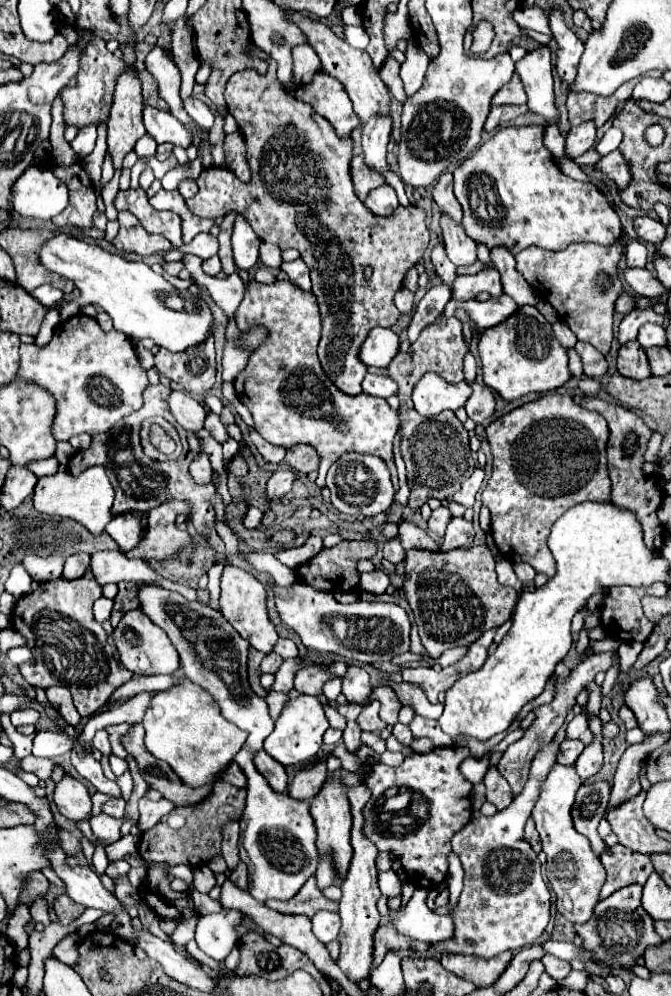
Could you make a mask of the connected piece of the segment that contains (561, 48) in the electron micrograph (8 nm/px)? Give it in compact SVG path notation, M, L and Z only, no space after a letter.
M554 5L550 11L550 29L552 29L552 37L558 43L556 69L558 69L560 77L564 79L564 83L570 85L576 77L576 69L578 69L578 61L580 61L580 55L584 51L584 45L568 29L568 25L564 21L564 11L560 5Z

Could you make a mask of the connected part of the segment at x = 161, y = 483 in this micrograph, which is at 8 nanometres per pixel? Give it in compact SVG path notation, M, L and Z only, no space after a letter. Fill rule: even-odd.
M158 383L158 385L148 385L144 391L144 407L134 411L132 415L120 419L120 423L116 423L116 427L112 427L112 431L108 431L108 435L94 435L92 437L92 445L88 449L80 449L72 455L68 469L72 475L78 475L82 471L86 471L88 467L94 465L102 465L106 469L106 475L116 491L116 501L112 505L112 515L122 515L128 511L136 511L136 513L148 513L150 509L166 503L166 501L186 501L190 503L190 513L198 519L212 519L214 511L210 507L210 497L216 495L214 485L196 485L192 475L188 473L188 465L192 463L192 459L202 451L198 439L192 433L186 433L174 419L174 415L170 413L168 407L168 395L172 393L170 387ZM148 417L164 417L166 421L170 421L178 431L180 431L180 439L182 439L182 455L176 461L154 461L144 457L142 447L140 447L140 425L144 419Z

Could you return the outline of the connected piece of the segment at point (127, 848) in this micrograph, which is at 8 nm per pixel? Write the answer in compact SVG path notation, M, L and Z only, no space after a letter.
M122 837L106 847L106 855L110 861L114 861L114 859L124 859L128 853L136 853L136 849L138 849L138 839Z

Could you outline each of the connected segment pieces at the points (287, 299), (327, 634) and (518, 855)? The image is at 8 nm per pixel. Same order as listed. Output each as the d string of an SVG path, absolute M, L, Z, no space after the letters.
M250 279L244 299L236 309L236 323L240 331L250 329L252 325L268 327L268 341L250 355L250 363L234 381L236 395L250 409L256 431L268 443L286 449L298 443L316 447L320 455L320 489L326 487L324 479L334 459L340 459L340 455L348 451L356 451L380 457L388 465L392 483L398 491L398 473L392 457L392 439L400 427L398 411L384 399L368 393L360 393L356 397L346 395L324 375L316 353L322 331L316 297L290 281L262 285Z
M270 581L268 585L276 597L276 609L282 623L294 629L308 649L338 653L344 659L370 665L392 661L392 657L410 649L410 621L406 611L396 603L356 601L342 605L332 593L316 591L314 587L308 587L308 583L296 581L290 587L280 587Z
M546 743L536 753L528 783L514 801L492 817L484 817L480 811L472 813L470 823L460 829L452 839L452 849L460 857L464 867L464 891L458 907L454 909L456 931L454 937L442 943L434 943L436 955L450 951L462 955L476 955L482 959L496 957L502 951L516 951L532 945L546 929L550 921L550 891L540 873L538 855L524 841L524 825L530 819L536 795L540 795L540 779L548 775L552 763L556 763L560 743Z

